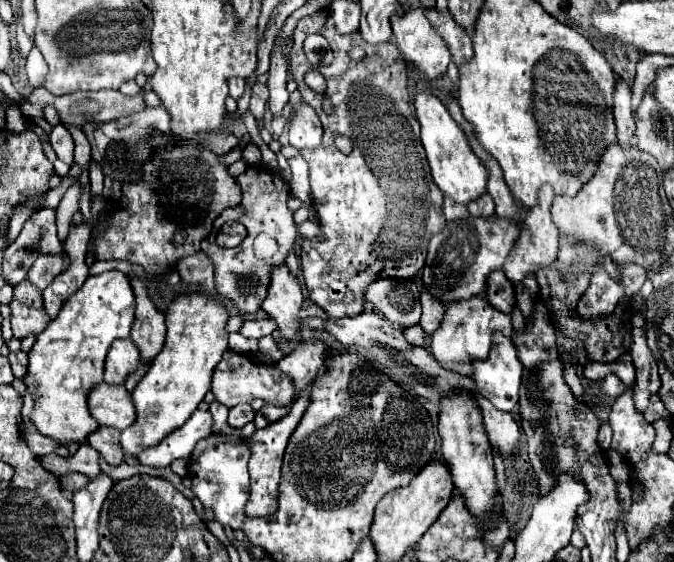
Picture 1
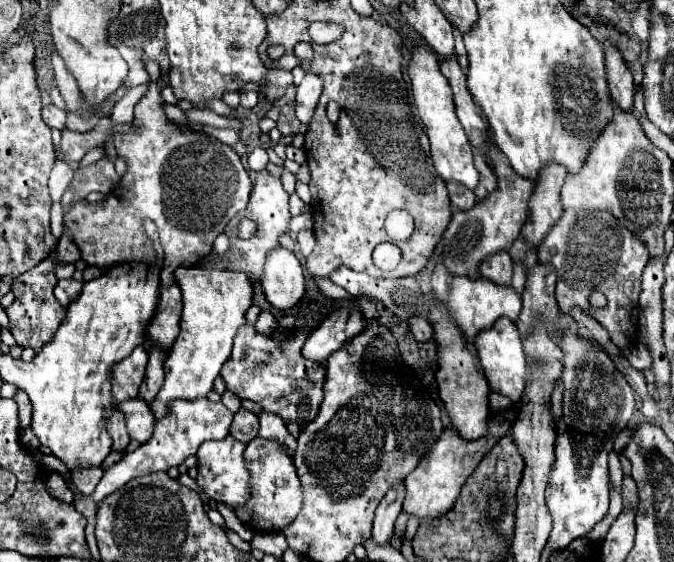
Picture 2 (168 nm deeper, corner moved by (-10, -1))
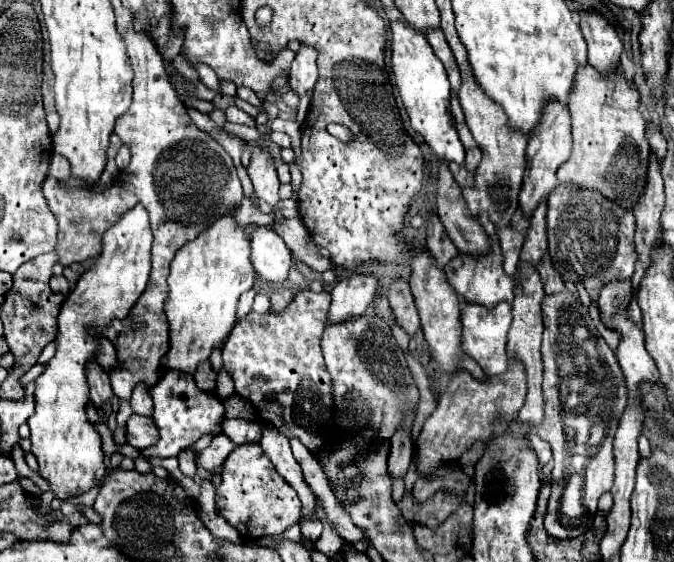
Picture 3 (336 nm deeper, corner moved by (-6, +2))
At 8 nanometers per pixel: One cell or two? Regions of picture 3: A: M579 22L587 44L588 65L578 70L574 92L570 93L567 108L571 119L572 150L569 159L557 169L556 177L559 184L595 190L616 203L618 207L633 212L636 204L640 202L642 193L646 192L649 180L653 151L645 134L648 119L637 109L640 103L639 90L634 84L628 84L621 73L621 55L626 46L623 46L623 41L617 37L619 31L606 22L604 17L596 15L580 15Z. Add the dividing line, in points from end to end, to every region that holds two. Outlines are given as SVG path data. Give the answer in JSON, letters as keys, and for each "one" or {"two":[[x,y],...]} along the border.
{"A":{"two":[[588,63],[602,75],[620,73]]}}

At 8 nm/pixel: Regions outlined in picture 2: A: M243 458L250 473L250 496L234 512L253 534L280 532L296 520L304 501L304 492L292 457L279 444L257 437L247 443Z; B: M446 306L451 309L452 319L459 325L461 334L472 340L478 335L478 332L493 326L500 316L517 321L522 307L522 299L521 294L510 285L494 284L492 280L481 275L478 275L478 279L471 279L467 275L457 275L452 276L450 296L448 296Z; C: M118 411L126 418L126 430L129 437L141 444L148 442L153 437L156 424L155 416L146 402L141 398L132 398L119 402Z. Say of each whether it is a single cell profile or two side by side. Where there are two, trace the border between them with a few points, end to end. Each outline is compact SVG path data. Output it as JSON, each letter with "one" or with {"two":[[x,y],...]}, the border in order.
{"A":"one","B":"one","C":"one"}

